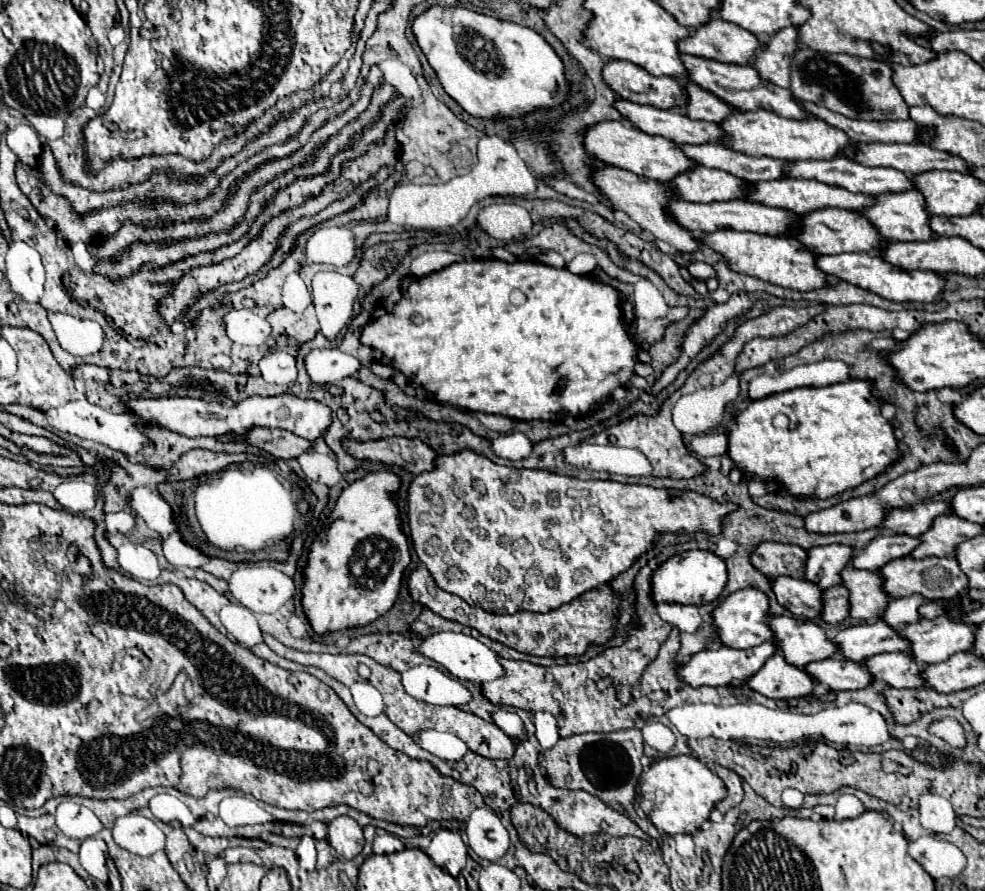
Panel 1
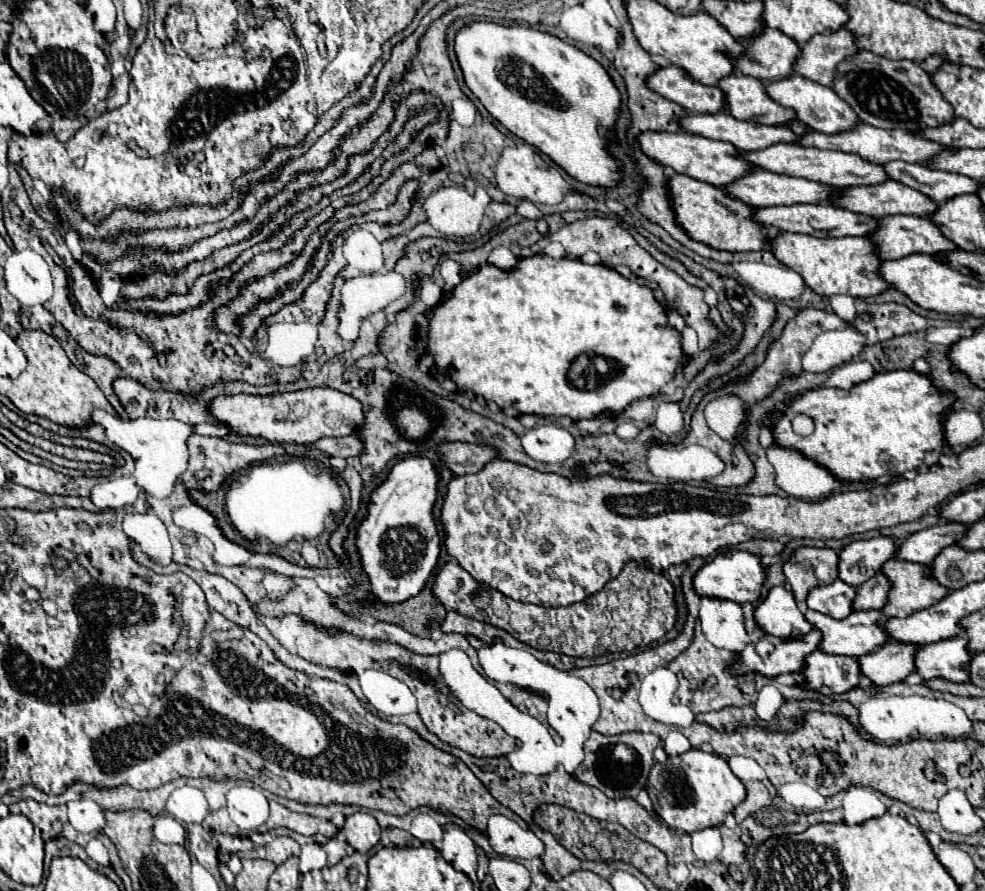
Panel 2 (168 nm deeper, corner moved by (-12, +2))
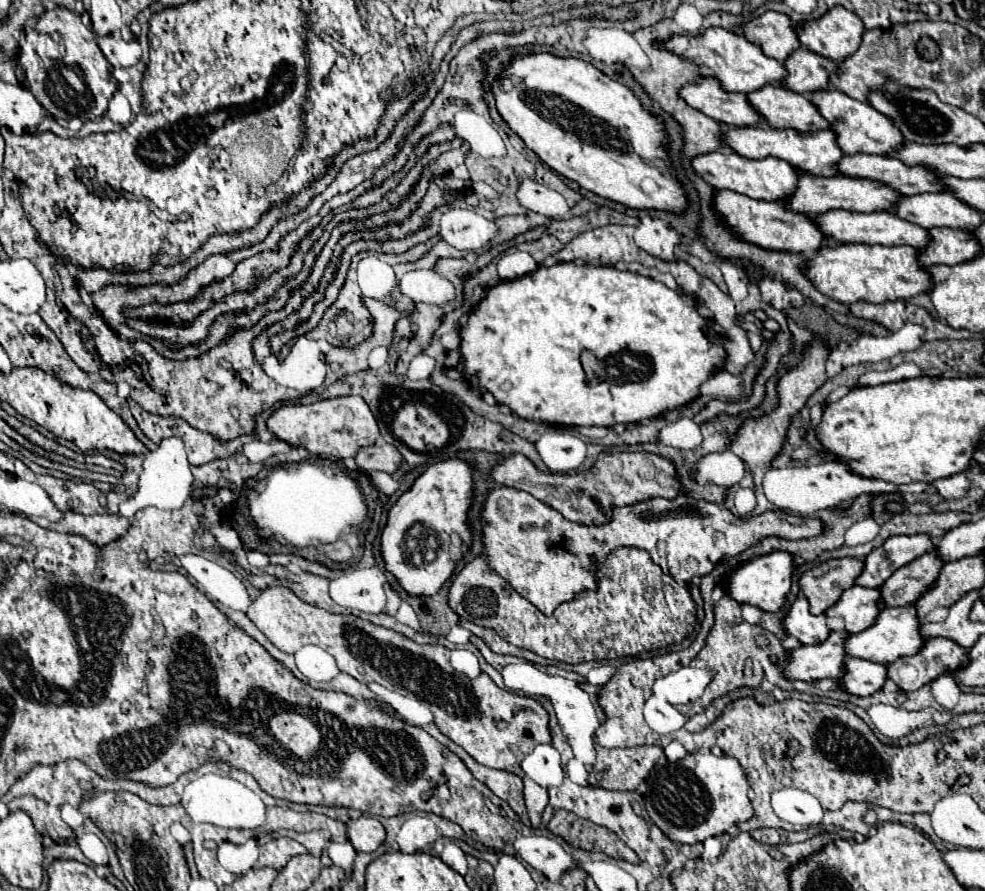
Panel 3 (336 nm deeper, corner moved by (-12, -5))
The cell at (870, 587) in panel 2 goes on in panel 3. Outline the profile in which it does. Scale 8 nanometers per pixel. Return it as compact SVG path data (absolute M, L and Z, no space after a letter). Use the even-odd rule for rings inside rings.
M922 555L912 563L894 571L880 591L884 591L884 607L912 605L938 577L942 561L934 555Z

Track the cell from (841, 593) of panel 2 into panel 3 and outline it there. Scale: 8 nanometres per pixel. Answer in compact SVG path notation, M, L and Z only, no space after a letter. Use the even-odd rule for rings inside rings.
M854 585L840 595L836 605L832 605L826 611L826 617L840 617L848 633L860 633L868 629L878 617L880 613L880 609L876 607L878 597L880 597L878 589L866 589Z

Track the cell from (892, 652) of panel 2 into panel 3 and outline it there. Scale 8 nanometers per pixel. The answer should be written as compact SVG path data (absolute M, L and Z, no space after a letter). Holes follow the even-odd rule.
M936 637L926 639L924 647L916 655L900 657L886 665L886 671L888 679L894 681L900 691L908 693L960 665L966 665L966 651L950 639Z

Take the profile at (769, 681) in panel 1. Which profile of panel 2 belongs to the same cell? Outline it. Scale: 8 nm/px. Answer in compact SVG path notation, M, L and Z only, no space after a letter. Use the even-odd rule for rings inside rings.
M812 652L808 656L808 668L802 672L806 676L806 688L818 690L824 696L842 694L858 686L862 672L856 658L826 654L826 652Z

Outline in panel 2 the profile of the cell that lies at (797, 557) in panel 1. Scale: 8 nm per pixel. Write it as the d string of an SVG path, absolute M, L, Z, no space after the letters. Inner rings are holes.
M798 548L784 564L784 574L792 586L794 596L808 596L812 588L822 586L822 582L814 576L818 562L830 564L830 578L838 578L838 554L832 548Z

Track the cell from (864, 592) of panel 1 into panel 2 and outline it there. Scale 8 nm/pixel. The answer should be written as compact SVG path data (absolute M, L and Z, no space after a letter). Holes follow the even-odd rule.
M892 558L884 564L884 572L892 576L892 596L888 596L888 604L884 606L888 618L906 618L948 596L948 588L932 578L928 564L912 564Z

